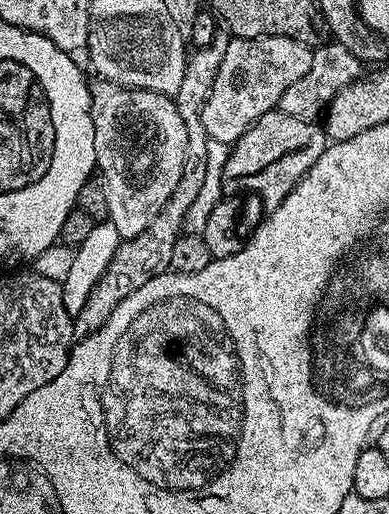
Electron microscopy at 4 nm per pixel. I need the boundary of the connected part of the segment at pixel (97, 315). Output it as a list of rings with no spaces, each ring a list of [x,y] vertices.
[[[218,30],[210,46],[195,49],[188,56],[186,74],[182,74],[182,86],[178,86],[178,94],[175,96],[176,109],[182,114],[182,122],[186,122],[186,162],[182,170],[182,178],[178,178],[178,186],[174,186],[174,194],[166,206],[150,222],[150,226],[142,234],[138,234],[133,240],[123,241],[110,258],[110,266],[106,266],[106,274],[94,286],[90,292],[90,298],[86,300],[86,306],[72,321],[72,334],[77,341],[85,340],[94,330],[98,330],[114,314],[114,308],[138,286],[146,286],[150,278],[161,276],[170,269],[170,253],[174,250],[174,242],[184,232],[184,219],[186,210],[194,203],[194,198],[200,192],[202,181],[206,178],[206,150],[208,149],[208,135],[206,126],[202,126],[202,106],[206,98],[210,98],[210,90],[214,86],[214,78],[218,78],[218,66],[222,66],[222,57],[226,54],[226,46],[231,37],[227,32]]]

